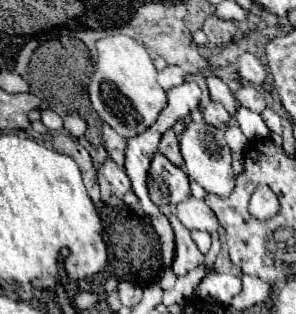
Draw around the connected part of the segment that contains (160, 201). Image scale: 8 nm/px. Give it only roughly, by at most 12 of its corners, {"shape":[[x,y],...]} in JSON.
{"shape":[[161,152],[151,160],[147,190],[157,206],[191,196],[185,172]]}

